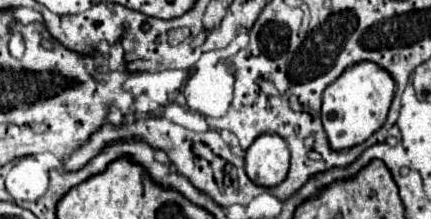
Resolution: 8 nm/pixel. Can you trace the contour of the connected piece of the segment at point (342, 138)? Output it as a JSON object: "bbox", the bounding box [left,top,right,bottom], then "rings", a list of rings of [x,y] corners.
{"bbox":[321,62,395,150],"rings":[[[357,62],[349,66],[323,92],[321,120],[331,148],[343,150],[365,142],[375,130],[383,126],[393,96],[395,96],[395,80],[385,68],[377,66],[375,62]]]}

